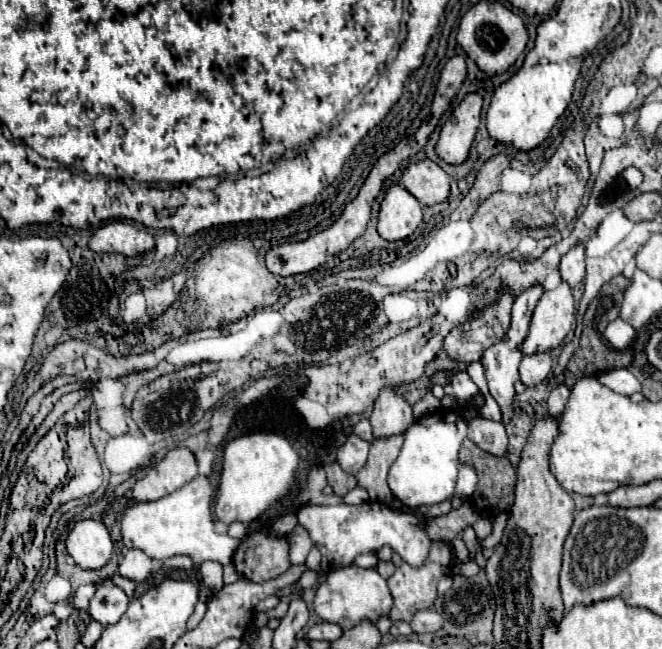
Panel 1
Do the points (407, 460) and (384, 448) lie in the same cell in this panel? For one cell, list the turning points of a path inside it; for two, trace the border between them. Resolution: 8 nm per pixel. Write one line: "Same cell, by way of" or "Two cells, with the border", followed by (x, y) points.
Two cells, with the border (395, 500), (395, 495), (392, 493), (388, 483), (388, 475), (392, 463), (398, 458), (401, 446), (403, 445), (403, 436)

